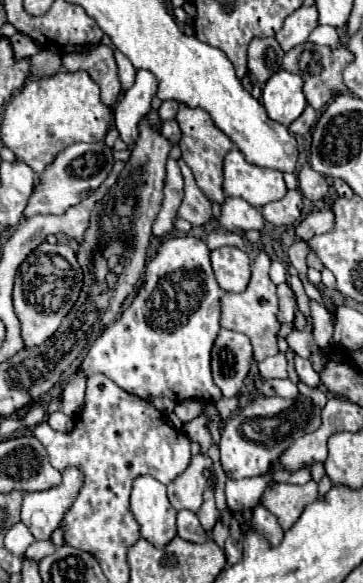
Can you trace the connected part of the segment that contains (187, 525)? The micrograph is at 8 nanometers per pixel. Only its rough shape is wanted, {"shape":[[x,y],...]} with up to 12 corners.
{"shape":[[177,514],[179,538],[201,544],[209,538],[197,514]]}

